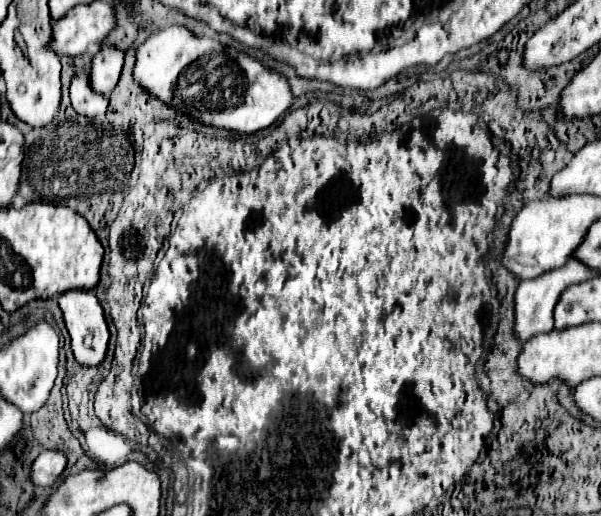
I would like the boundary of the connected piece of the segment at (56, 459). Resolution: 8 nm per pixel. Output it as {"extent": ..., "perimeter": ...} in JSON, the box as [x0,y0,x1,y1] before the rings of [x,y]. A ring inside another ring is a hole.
{"extent":[31,451,67,487],"perimeter":[[[41,451],[31,469],[31,481],[39,487],[51,487],[53,483],[59,481],[65,467],[67,467],[67,457],[63,457],[63,453]]]}

